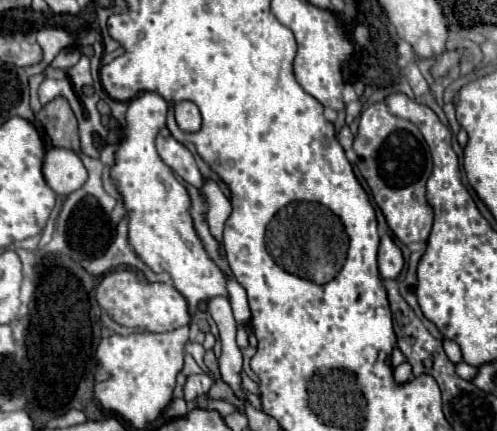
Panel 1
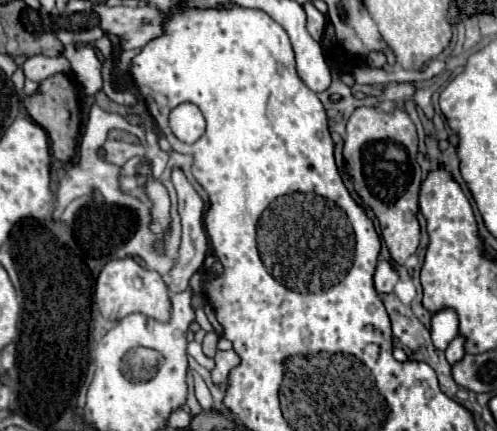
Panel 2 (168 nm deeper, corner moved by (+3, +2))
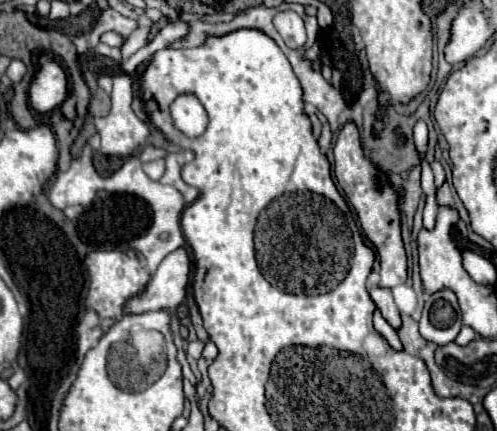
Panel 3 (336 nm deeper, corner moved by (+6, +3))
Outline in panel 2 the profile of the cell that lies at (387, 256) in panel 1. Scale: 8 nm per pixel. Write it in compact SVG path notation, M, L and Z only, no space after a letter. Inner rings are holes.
M383 261L383 263L377 265L375 277L373 277L373 285L375 285L375 289L377 289L379 295L391 293L397 281L399 281L399 275L397 275L397 271L395 271L395 267L391 263Z

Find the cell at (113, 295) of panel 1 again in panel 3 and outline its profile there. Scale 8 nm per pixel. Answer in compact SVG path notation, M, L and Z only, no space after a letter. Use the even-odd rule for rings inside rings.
M92 252L86 256L86 266L90 272L90 290L88 290L88 304L98 312L102 318L120 320L124 314L124 306L130 298L144 292L146 284L150 282L148 270L140 264L134 254L124 252Z

